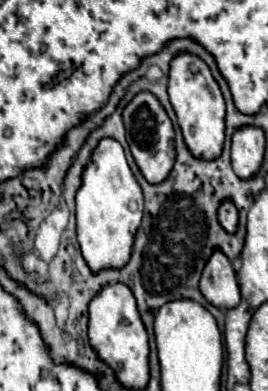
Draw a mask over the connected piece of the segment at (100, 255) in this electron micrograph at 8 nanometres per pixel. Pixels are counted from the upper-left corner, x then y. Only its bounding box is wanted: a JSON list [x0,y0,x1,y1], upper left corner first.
[76,138,142,274]

